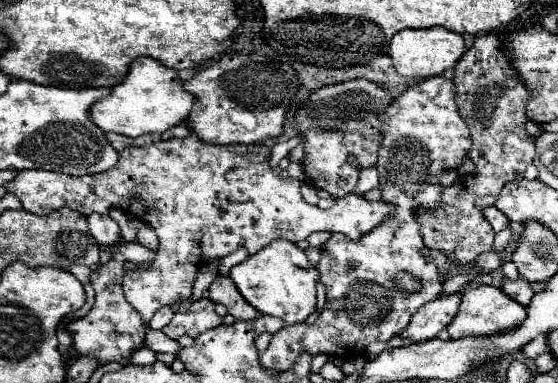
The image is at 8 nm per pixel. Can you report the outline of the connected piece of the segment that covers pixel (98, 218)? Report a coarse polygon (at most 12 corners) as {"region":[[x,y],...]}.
{"region":[[92,213],[90,233],[100,245],[118,245],[122,233],[110,215]]}

